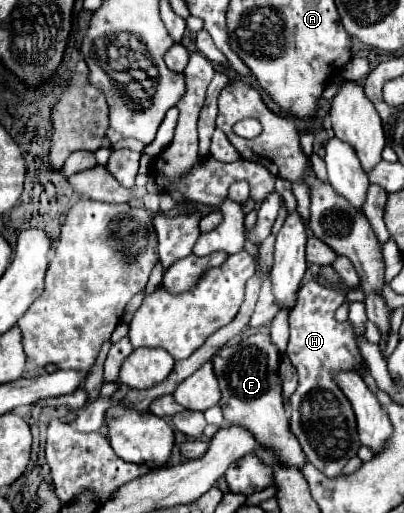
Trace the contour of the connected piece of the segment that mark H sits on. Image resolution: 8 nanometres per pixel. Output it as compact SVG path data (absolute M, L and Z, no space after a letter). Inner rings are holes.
M315 281L301 285L295 309L289 313L291 339L287 357L299 373L299 387L291 395L291 431L299 439L309 463L313 463L327 477L343 475L343 467L357 455L361 443L357 437L355 413L341 387L335 383L339 371L355 371L363 357L357 345L355 329L349 321L339 323L335 309L341 305L341 293L321 287Z

